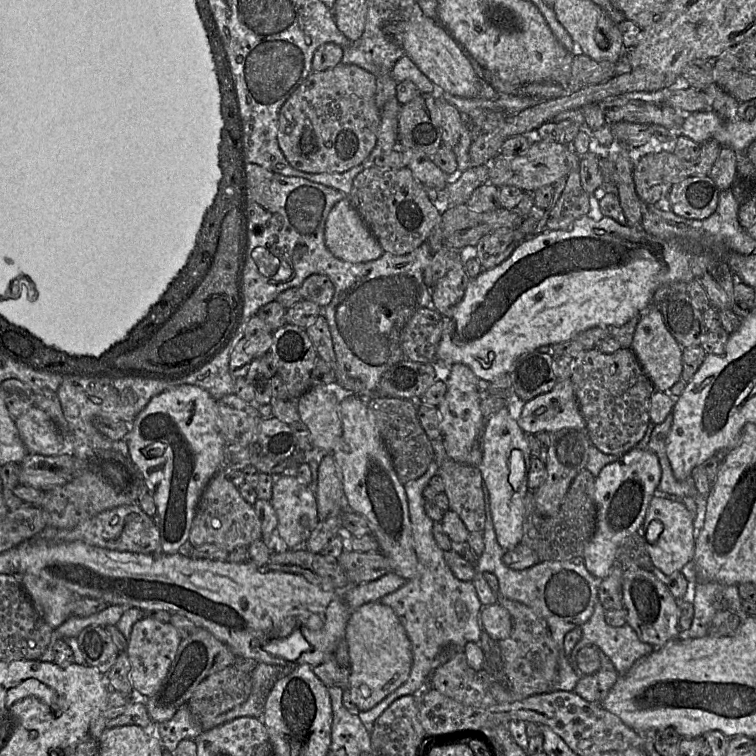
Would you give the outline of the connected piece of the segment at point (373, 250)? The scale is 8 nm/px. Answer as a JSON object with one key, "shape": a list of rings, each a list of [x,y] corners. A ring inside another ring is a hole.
{"shape":[[[349,198],[331,209],[325,224],[325,244],[335,257],[351,263],[377,260],[384,253]]]}

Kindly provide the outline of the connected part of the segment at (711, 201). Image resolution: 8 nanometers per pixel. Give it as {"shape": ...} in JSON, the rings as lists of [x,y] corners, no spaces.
{"shape":[[[696,175],[673,185],[667,197],[667,207],[676,215],[703,220],[718,206],[720,191],[709,175]]]}

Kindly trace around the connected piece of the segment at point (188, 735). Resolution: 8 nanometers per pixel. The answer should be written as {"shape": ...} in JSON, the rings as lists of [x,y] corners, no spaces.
{"shape":[[[188,705],[182,706],[174,716],[165,722],[155,722],[152,736],[158,739],[163,750],[174,753],[183,739],[195,739],[202,733],[202,723]]]}

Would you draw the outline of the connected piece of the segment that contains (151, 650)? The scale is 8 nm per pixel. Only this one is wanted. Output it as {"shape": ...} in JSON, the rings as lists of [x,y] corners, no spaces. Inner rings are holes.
{"shape":[[[144,617],[132,627],[127,654],[131,663],[131,681],[134,693],[150,697],[160,687],[175,659],[182,637],[170,622]]]}

